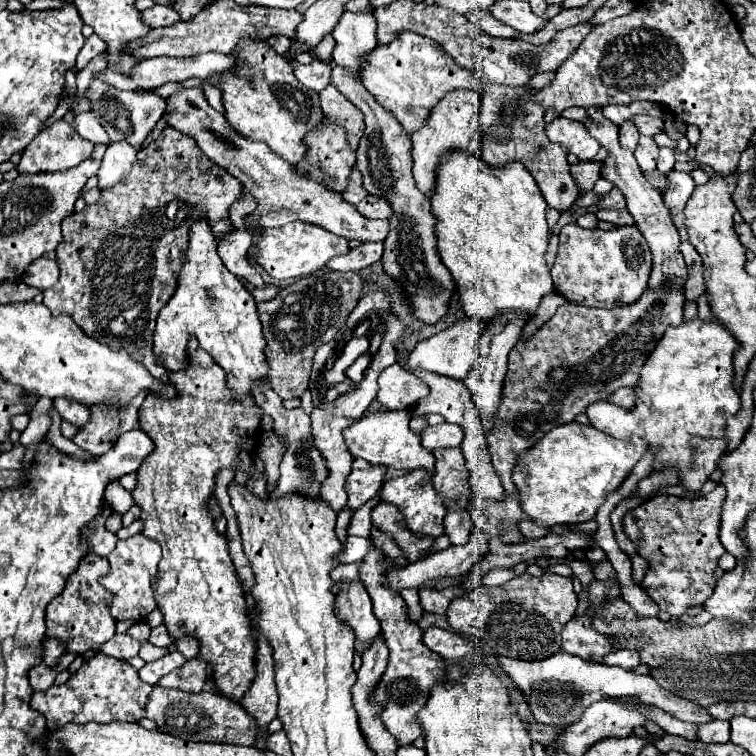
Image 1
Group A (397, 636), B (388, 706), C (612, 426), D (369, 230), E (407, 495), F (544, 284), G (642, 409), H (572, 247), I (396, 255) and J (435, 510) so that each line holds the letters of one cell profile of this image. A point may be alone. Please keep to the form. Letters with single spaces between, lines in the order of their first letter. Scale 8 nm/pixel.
A B
C G
D
E J
F
H
I

